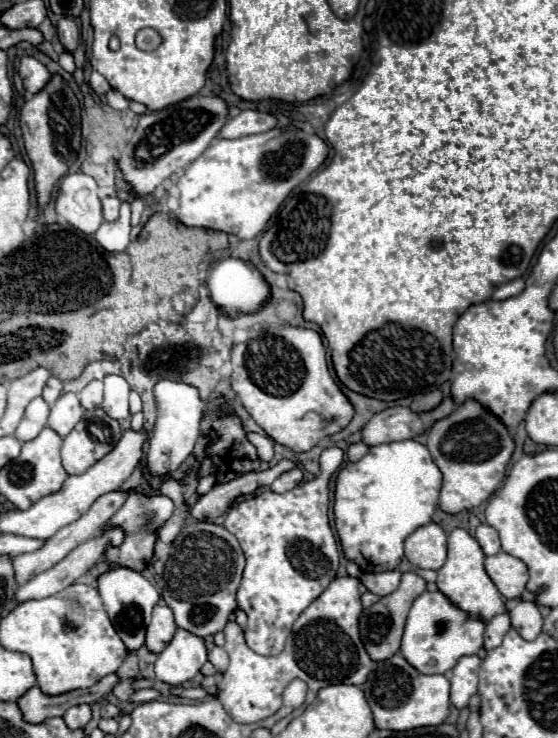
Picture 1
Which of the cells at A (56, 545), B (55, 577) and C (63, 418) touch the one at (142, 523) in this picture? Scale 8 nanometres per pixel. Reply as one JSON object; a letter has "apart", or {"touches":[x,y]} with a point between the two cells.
{"A":{"touches":[114,513]},"B":{"touches":[110,543]},"C":"apart"}

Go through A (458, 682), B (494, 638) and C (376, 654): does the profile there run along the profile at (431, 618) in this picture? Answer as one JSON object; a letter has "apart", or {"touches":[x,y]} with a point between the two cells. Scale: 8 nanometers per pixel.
{"A":{"touches":[458,660]},"B":{"touches":[483,634]},"C":{"touches":[406,619]}}

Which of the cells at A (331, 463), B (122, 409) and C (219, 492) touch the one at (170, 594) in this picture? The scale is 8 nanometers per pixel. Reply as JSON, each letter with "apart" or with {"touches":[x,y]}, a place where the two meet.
{"A":{"touches":[244,563]},"B":"apart","C":{"touches":[203,520]}}

